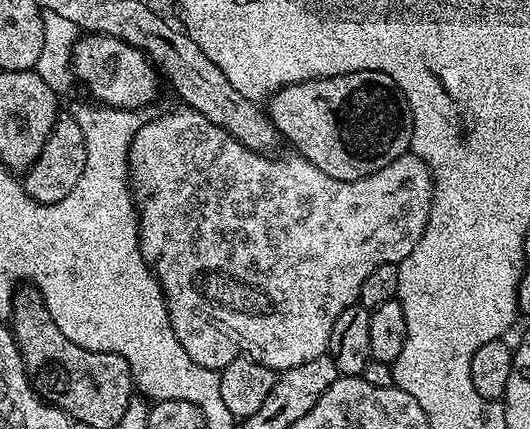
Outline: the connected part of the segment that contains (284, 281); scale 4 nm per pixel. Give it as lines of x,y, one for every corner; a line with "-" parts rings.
177,107
171,113
162,113
159,117
147,120
136,131
130,148
130,187
132,200
138,211
138,242
144,259
150,264
158,282
162,284
162,293
166,296
168,315
172,323
172,331
176,331
176,339
180,339
180,347
192,355
192,359
200,367
220,371
232,359
252,357
275,371
285,371
292,367
300,367
300,363
308,363
312,359
323,356
330,348
330,336
336,319
340,319
340,311
358,304
360,287
364,287
364,279
376,271
381,265
398,265
420,243
420,235
424,235
424,227
428,223
430,208
434,202
434,181
427,167
413,152
407,151
400,159
392,159
388,167
380,167
372,175
355,181
332,179
332,175
324,175
320,167
313,165
301,155
294,157
278,157
279,155
263,155
244,147
228,131
224,131
200,115
200,111

